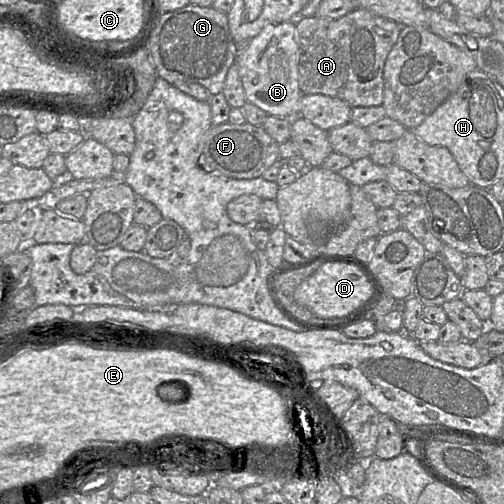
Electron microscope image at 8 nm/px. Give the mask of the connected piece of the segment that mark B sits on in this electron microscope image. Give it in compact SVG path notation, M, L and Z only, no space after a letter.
M294 21L267 24L256 37L240 45L234 64L237 66L247 102L271 116L299 116L303 94L299 88L298 44Z

